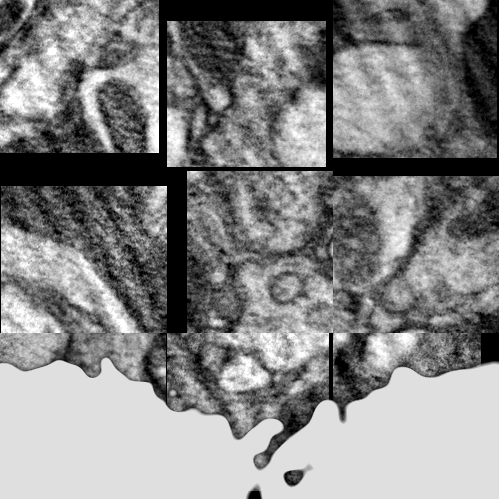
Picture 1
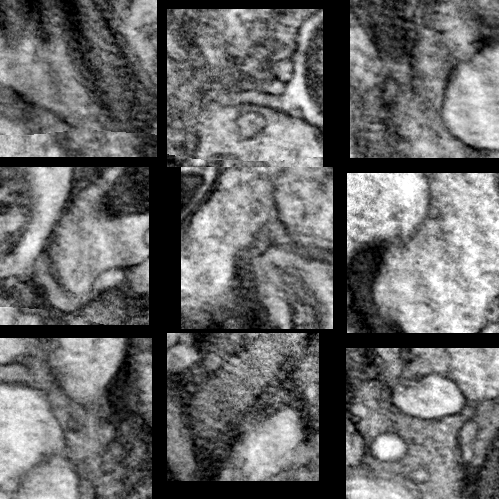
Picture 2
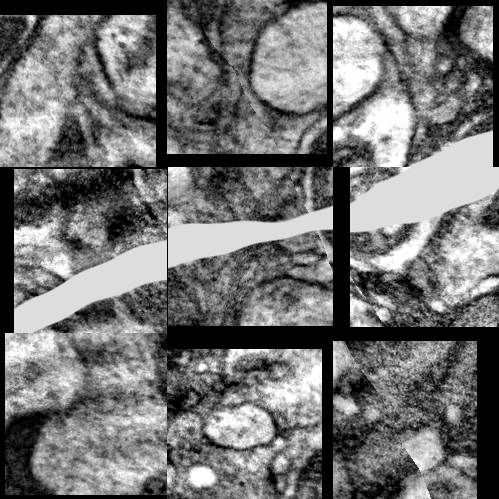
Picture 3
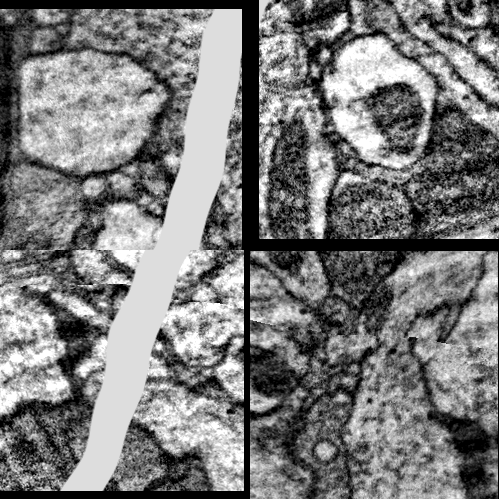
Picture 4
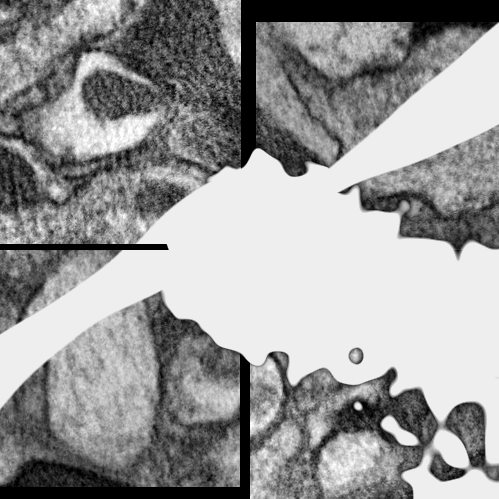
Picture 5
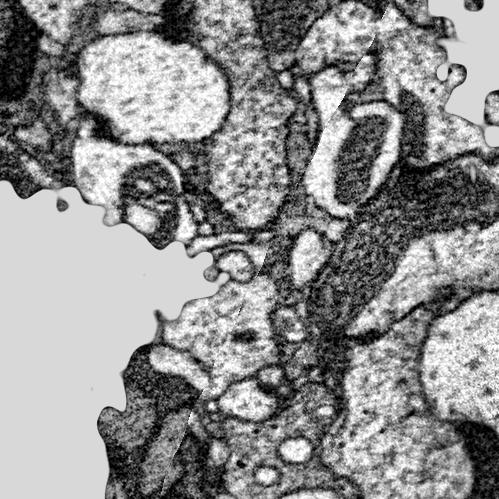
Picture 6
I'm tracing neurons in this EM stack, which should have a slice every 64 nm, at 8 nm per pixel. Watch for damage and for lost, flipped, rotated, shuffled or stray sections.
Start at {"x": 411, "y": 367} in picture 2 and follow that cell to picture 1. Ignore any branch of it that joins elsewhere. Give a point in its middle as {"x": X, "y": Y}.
{"x": 211, "y": 357}

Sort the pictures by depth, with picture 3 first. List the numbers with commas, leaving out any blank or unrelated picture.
3, 2, 6, 1, 5, 4

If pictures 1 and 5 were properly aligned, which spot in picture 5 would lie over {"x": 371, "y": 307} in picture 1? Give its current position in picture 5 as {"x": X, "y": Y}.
{"x": 299, "y": 413}

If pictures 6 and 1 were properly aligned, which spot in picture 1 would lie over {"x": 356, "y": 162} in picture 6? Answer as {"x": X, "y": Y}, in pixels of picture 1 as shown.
{"x": 127, "y": 130}

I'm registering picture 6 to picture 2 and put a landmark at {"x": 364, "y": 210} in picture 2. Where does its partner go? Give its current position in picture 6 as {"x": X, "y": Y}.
{"x": 486, "y": 387}

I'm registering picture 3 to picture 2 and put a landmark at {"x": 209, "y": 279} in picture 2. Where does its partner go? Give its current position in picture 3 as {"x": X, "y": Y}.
{"x": 37, "y": 142}

